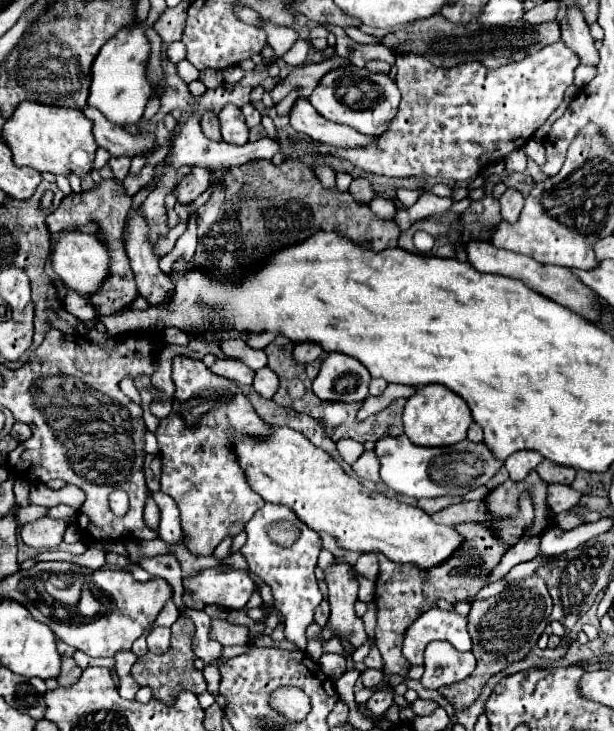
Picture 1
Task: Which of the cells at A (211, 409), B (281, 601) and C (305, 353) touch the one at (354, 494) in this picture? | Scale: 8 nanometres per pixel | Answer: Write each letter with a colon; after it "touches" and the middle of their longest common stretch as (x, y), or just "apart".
A: touches (238, 461)
B: touches (294, 514)
C: apart

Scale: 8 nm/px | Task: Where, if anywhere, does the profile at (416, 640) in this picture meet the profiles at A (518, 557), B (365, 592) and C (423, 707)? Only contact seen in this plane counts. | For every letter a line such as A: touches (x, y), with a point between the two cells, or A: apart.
A: apart
B: apart
C: apart

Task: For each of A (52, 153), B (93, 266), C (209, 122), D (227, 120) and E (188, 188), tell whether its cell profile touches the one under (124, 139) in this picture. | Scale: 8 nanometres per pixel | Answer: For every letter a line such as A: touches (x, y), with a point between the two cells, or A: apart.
A: touches (91, 126)
B: apart
C: apart
D: apart
E: apart

